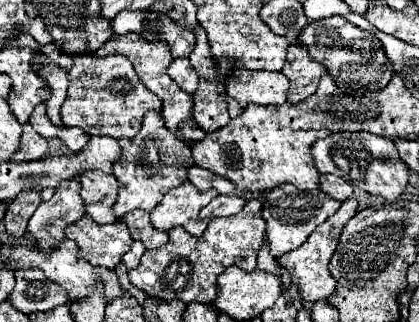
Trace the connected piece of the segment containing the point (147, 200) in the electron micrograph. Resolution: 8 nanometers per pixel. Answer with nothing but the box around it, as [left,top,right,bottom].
[114,112,194,218]

